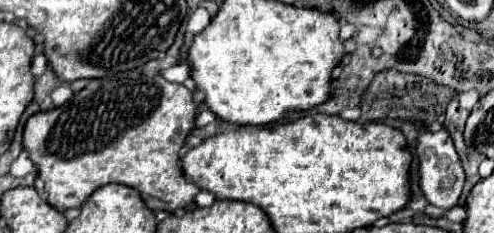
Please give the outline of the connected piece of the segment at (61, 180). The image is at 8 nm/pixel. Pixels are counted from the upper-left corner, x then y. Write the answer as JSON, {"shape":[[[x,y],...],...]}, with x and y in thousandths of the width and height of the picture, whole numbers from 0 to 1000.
{"shape":[[[287,283],[287,292],[275,292],[267,309],[255,309],[255,318],[243,318],[235,335],[206,335],[206,343],[182,343],[178,369],[162,395],[150,403],[150,421],[117,464],[105,464],[105,472],[93,472],[93,481],[73,481],[57,506],[53,541],[49,541],[49,584],[45,584],[45,627],[49,644],[57,652],[57,678],[69,695],[69,712],[77,721],[77,764],[89,781],[89,833],[93,833],[93,867],[113,893],[113,901],[134,901],[134,893],[162,893],[166,867],[182,841],[182,824],[190,824],[194,807],[202,798],[215,798],[223,781],[231,790],[255,790],[271,815],[279,815],[279,833],[287,841],[291,876],[304,893],[304,901],[336,901],[336,910],[360,910],[360,901],[372,901],[372,893],[389,893],[393,884],[393,841],[405,824],[397,790],[389,790],[385,773],[372,764],[368,730],[364,730],[364,635],[372,627],[372,601],[377,584],[385,575],[385,558],[397,541],[393,532],[393,481],[397,481],[397,438],[389,429],[389,386],[381,386],[372,361],[348,361],[348,352],[336,352],[320,309],[308,309],[304,292]]]}

